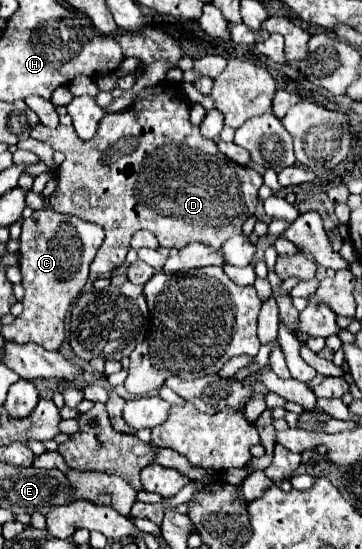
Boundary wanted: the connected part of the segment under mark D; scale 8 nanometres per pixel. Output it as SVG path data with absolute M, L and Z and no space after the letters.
M168 86L168 88L160 88L160 92L154 94L150 100L136 100L136 104L132 104L132 106L130 106L128 110L124 110L124 112L106 114L106 116L102 118L100 126L98 126L96 138L92 138L92 140L88 140L88 142L82 142L82 140L76 136L76 132L74 132L72 126L48 128L48 126L44 126L44 124L36 124L36 126L32 128L32 138L38 138L38 140L50 144L54 150L64 152L64 156L66 156L66 160L64 160L64 162L58 166L58 170L56 170L56 182L58 182L58 186L56 186L54 194L50 196L50 206L52 206L52 210L56 210L56 212L60 212L60 214L72 214L72 216L76 216L76 218L80 218L80 220L98 224L98 226L102 226L102 228L106 230L104 250L98 250L98 254L96 254L92 266L90 266L90 272L92 272L92 274L110 274L112 270L116 270L116 268L124 262L124 258L126 258L126 250L130 248L130 238L132 238L132 234L134 234L136 230L140 230L140 228L152 230L152 234L156 234L158 242L160 242L162 246L166 246L166 248L174 248L174 246L176 246L176 248L184 248L184 246L190 244L190 242L200 242L200 244L210 244L214 250L220 250L222 242L228 240L228 238L234 236L234 234L240 234L240 232L242 232L242 224L254 214L254 208L256 208L256 204L258 204L258 188L262 186L262 176L260 176L258 172L254 172L252 168L248 168L248 166L238 166L236 162L232 162L230 158L226 158L224 154L220 154L218 148L216 148L216 144L212 144L210 140L204 140L204 138L200 136L200 128L198 128L198 126L192 126L190 120L188 120L188 116L190 116L188 100L186 100L182 94L180 94L180 98L178 98L176 90Z

